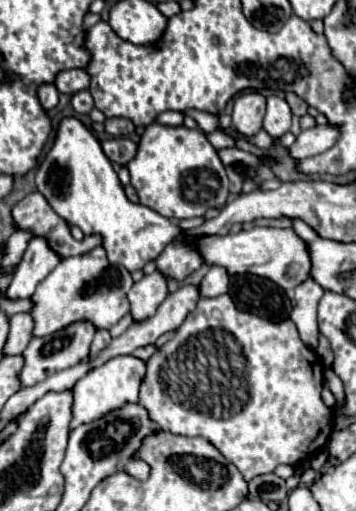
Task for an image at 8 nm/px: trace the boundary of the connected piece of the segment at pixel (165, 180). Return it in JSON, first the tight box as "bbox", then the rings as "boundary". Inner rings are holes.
{"bbox":[127,123,229,219],"boundary":[[[151,123],[139,141],[137,157],[127,163],[127,169],[131,173],[131,185],[137,191],[139,203],[169,219],[203,217],[211,207],[221,209],[229,195],[225,167],[215,147],[199,129]]]}

